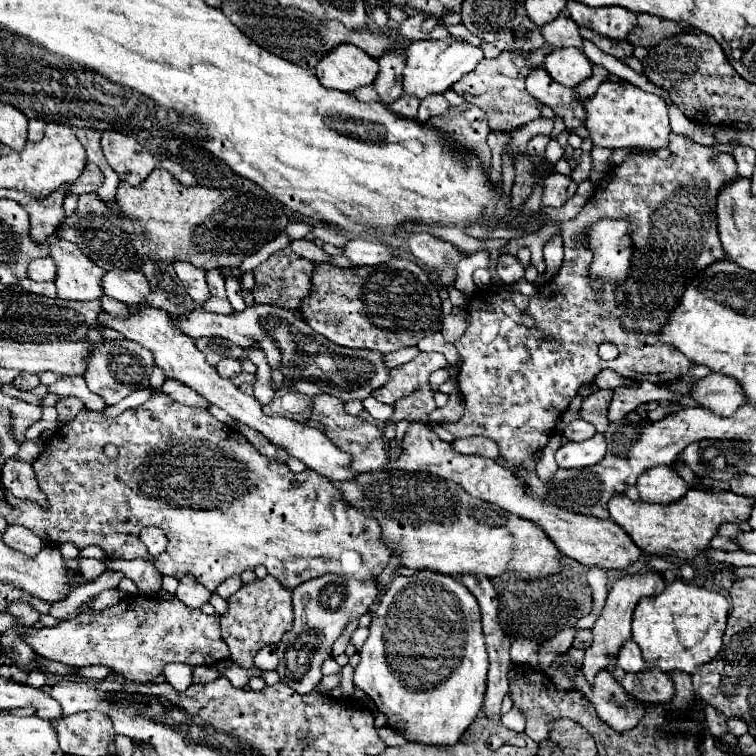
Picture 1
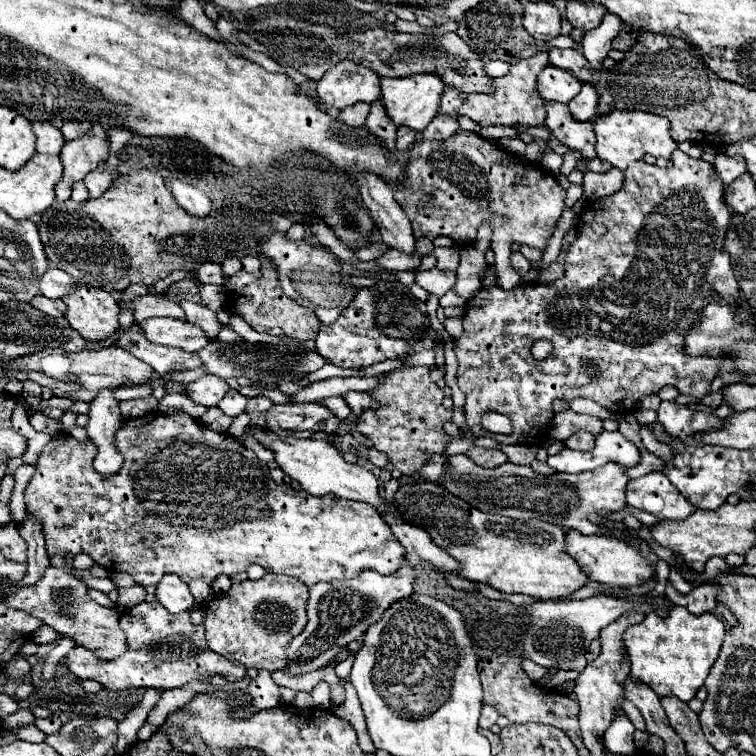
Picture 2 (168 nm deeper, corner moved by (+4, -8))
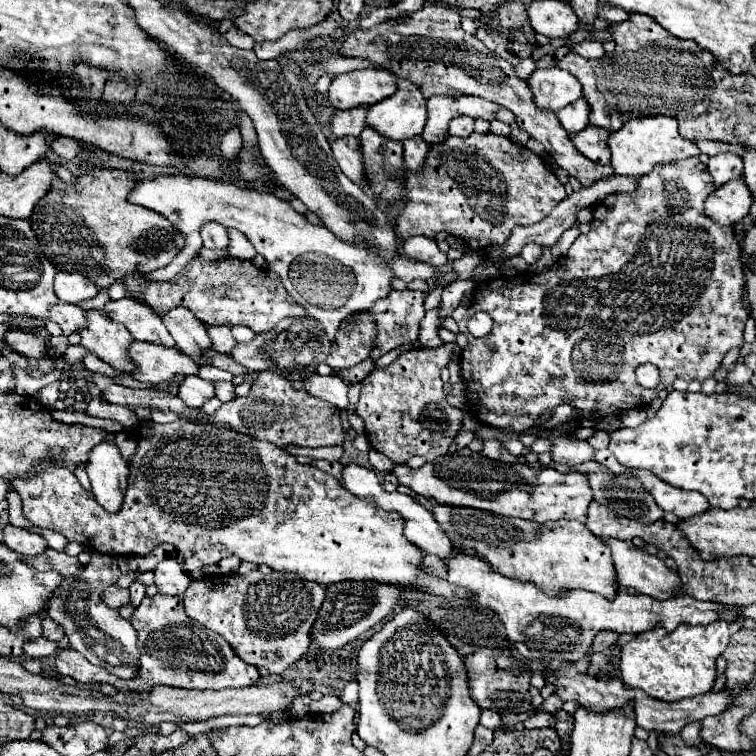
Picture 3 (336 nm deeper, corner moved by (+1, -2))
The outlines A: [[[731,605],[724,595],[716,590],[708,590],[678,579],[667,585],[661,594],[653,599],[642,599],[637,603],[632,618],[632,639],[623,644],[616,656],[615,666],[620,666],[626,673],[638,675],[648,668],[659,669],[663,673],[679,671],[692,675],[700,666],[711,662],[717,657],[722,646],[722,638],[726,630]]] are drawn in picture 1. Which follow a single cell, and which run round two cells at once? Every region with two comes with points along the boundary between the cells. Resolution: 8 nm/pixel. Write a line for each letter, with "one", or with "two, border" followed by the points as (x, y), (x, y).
A: two, border (632, 638), (639, 648), (643, 661), (649, 667)

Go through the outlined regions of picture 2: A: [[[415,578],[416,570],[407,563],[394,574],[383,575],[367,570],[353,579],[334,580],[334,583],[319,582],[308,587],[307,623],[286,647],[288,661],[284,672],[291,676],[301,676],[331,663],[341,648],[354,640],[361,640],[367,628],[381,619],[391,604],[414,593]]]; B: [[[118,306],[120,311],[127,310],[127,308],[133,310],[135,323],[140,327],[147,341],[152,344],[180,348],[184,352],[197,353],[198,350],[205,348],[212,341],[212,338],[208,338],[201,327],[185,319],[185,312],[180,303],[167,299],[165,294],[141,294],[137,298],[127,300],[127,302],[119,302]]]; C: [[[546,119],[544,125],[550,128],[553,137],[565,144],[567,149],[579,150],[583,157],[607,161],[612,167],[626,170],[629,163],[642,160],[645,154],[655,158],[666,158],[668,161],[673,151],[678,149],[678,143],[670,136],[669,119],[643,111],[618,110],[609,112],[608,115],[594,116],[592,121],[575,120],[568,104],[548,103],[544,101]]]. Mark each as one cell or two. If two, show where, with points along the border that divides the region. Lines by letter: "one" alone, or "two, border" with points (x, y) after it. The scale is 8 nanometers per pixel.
A: one
B: two, border (184, 319), (171, 318), (169, 316), (151, 316), (137, 324)
C: two, border (592, 121), (595, 134), (593, 147), (596, 156)

